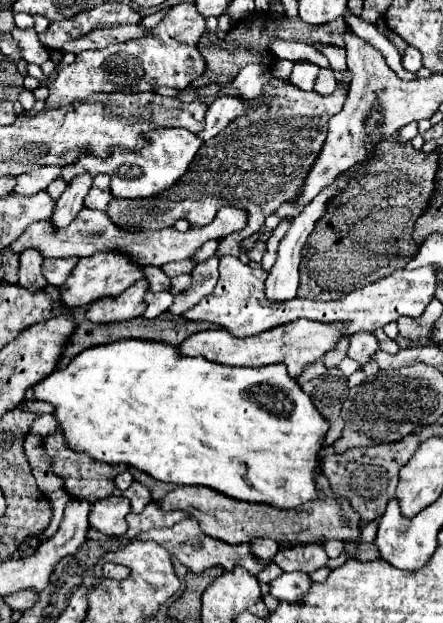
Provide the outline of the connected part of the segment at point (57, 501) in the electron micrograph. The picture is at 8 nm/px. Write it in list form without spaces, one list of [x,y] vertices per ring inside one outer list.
[[[59,489],[49,495],[49,500],[52,506],[53,521],[50,522],[50,525],[48,526],[48,528],[41,535],[29,536],[23,542],[24,544],[26,544],[27,542],[29,542],[30,540],[36,537],[40,541],[45,540],[47,538],[52,537],[57,532],[63,519],[64,508],[66,507],[66,504],[70,500],[70,496],[63,489]]]

